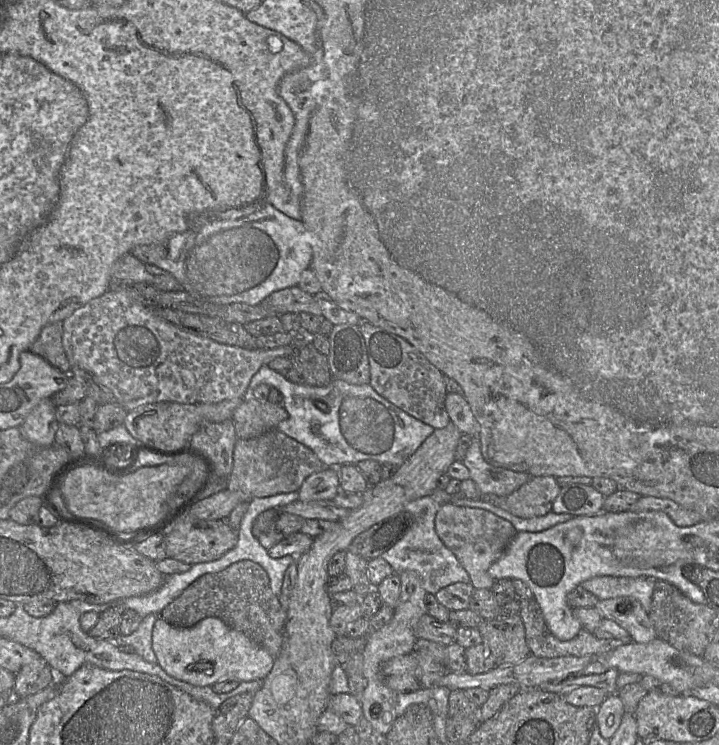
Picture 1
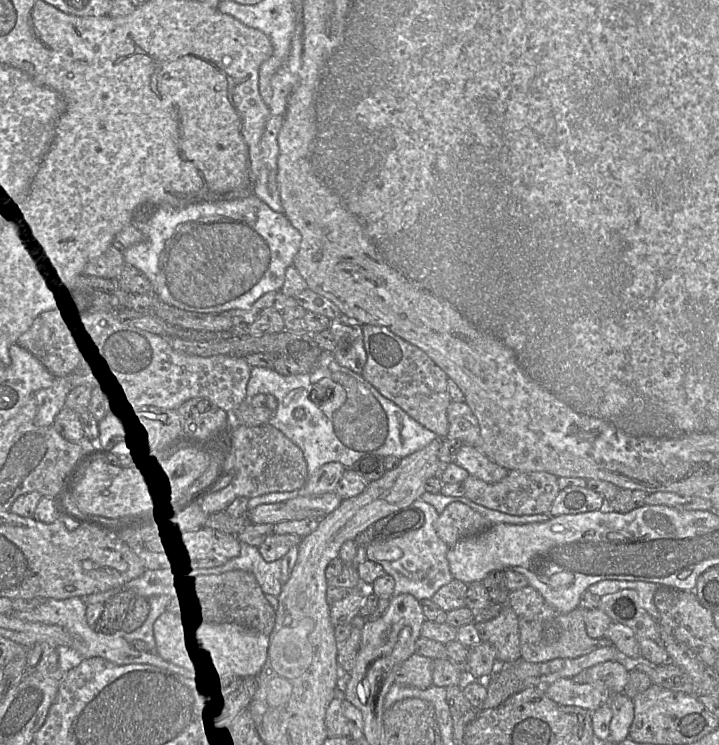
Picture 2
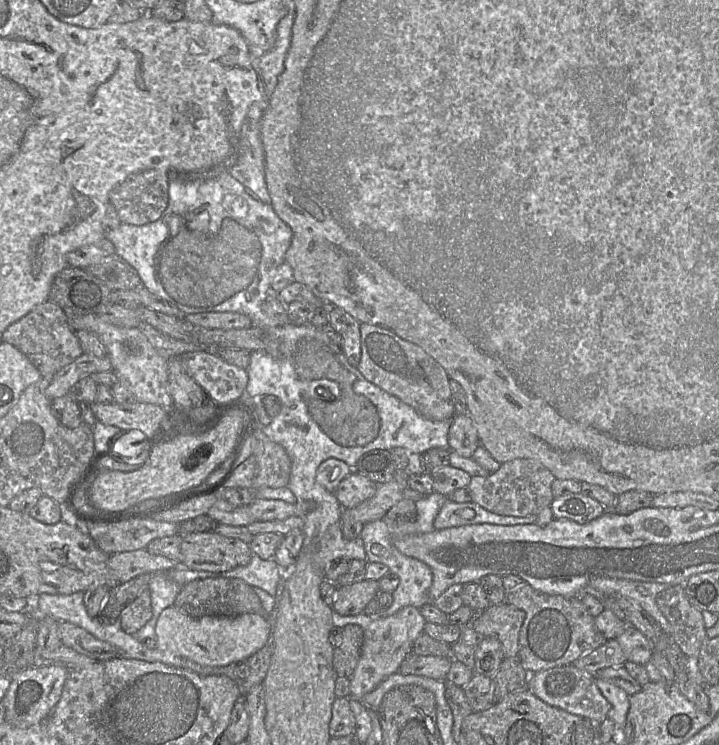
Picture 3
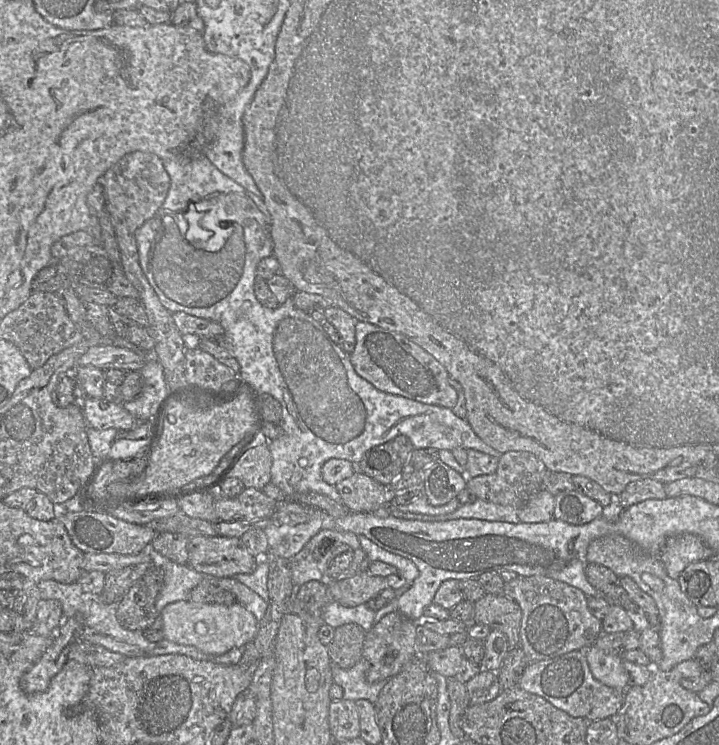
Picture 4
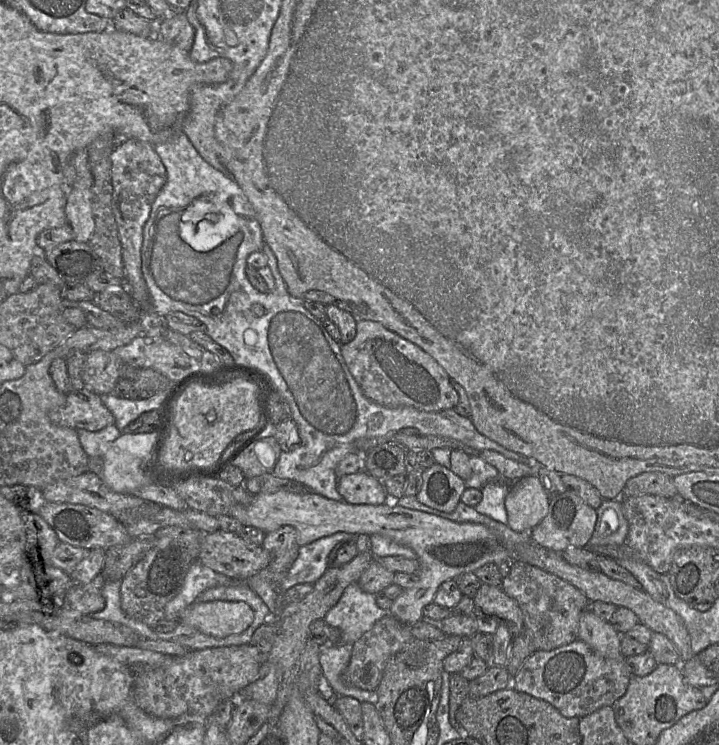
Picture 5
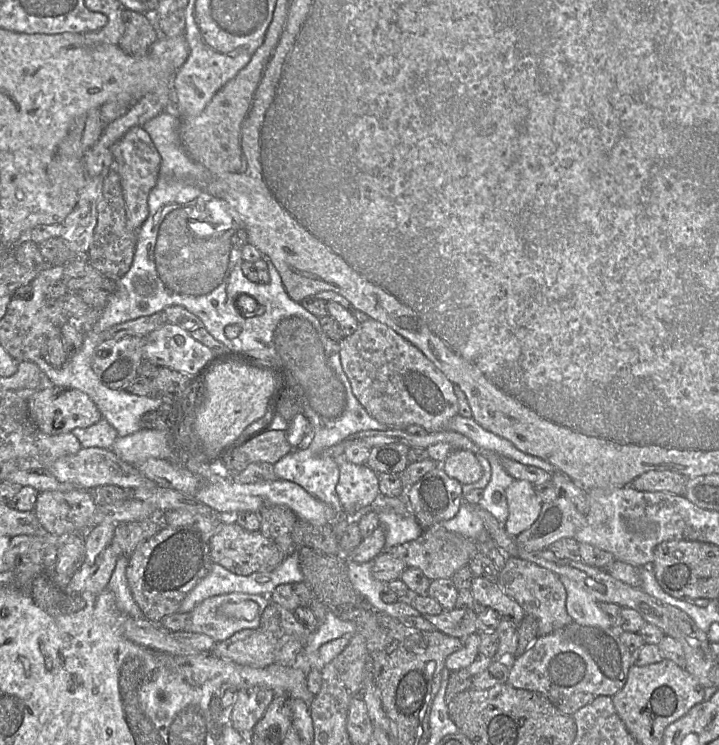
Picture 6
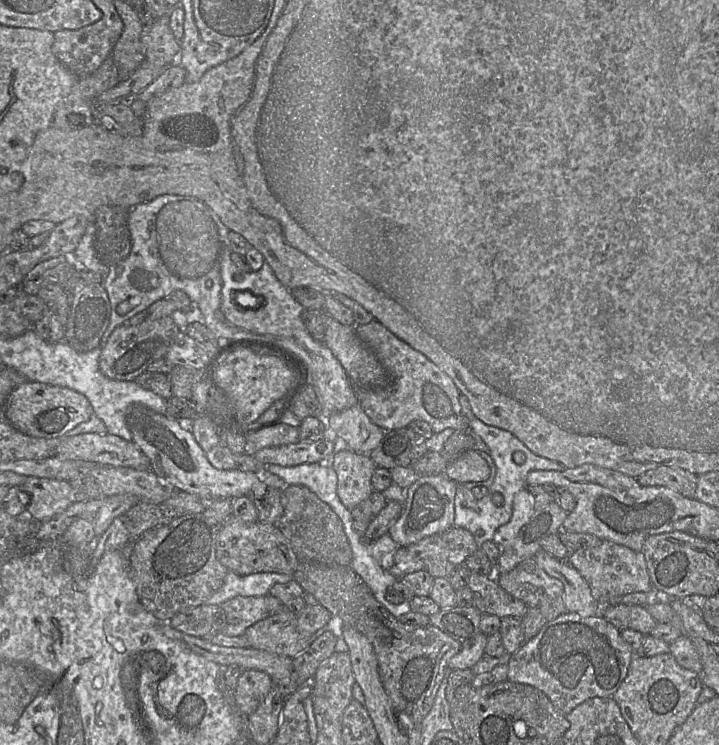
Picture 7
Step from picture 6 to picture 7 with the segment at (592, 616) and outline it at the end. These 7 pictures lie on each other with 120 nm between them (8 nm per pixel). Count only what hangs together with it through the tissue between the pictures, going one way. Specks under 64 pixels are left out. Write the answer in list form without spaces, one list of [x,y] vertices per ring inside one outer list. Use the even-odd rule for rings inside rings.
[[[540,549],[533,559],[549,576],[562,582],[566,611],[575,612],[582,617],[601,615],[601,602],[594,597],[579,572],[567,561],[557,559],[543,549]]]

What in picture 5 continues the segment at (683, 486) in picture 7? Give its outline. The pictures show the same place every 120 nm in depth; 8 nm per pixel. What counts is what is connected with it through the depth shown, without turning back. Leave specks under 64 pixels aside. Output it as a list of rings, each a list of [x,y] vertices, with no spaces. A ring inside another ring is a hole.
[[[643,472],[626,482],[623,490],[624,496],[644,494],[678,498],[672,477],[662,472]]]

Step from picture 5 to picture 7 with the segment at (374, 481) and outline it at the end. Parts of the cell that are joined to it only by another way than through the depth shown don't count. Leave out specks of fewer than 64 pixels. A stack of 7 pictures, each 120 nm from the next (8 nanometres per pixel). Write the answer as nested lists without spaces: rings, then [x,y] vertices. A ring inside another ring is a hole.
[[[339,447],[331,457],[331,466],[337,474],[337,496],[349,510],[374,492],[371,477],[377,466],[369,455]]]

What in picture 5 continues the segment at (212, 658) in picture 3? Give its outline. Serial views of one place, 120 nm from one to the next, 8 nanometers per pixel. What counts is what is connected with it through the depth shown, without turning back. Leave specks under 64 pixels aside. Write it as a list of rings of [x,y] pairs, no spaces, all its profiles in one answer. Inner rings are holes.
[[[194,601],[180,614],[179,623],[191,626],[205,634],[224,638],[240,634],[253,622],[254,612],[243,601]]]

